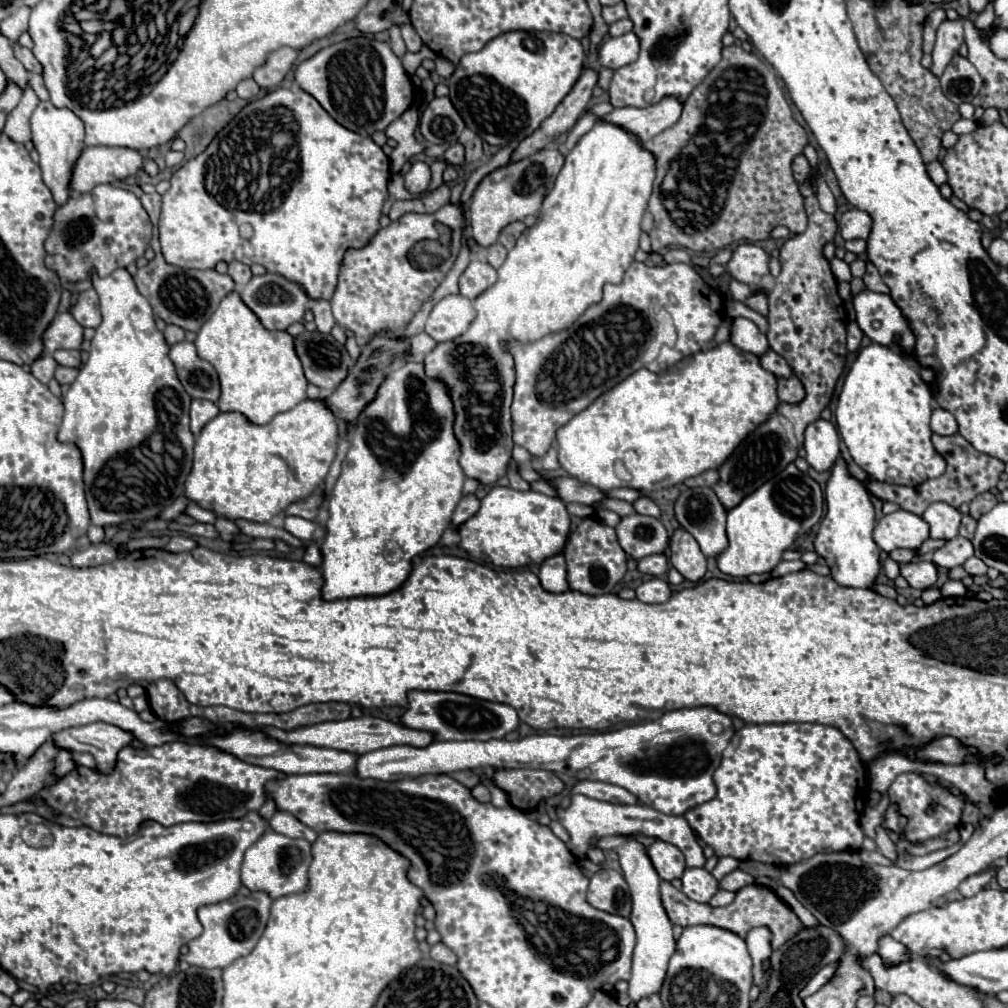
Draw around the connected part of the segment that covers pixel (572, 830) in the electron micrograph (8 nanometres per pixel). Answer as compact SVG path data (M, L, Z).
M573 795L567 809L557 807L557 819L571 835L571 841L567 843L567 849L577 857L585 857L589 845L593 839L601 839L605 835L649 835L667 843L673 843L677 849L683 851L687 867L703 867L705 857L703 849L689 827L689 823L679 815L665 815L661 811L655 811L645 805L615 805L607 801L597 801L585 795Z

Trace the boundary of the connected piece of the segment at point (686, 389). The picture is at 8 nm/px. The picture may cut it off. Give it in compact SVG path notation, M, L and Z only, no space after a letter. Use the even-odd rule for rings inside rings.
M725 341L709 351L685 357L669 367L667 373L639 369L617 383L617 387L605 391L605 395L599 395L585 411L579 411L569 423L557 429L559 463L571 477L601 491L631 487L651 493L683 483L707 469L719 469L745 435L765 423L777 405L777 377L761 367L757 355L745 353L731 341Z

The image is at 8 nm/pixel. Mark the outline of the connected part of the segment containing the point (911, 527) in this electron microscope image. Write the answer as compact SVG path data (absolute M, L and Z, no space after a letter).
M903 509L883 515L873 531L873 541L885 553L891 553L899 547L917 549L925 539L929 539L929 525L919 515Z

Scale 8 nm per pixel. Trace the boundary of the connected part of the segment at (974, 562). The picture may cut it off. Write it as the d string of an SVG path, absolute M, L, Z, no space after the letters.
M969 557L969 559L963 563L963 569L965 569L969 575L985 575L985 573L987 573L987 565L981 563L981 559L977 559L977 557Z

